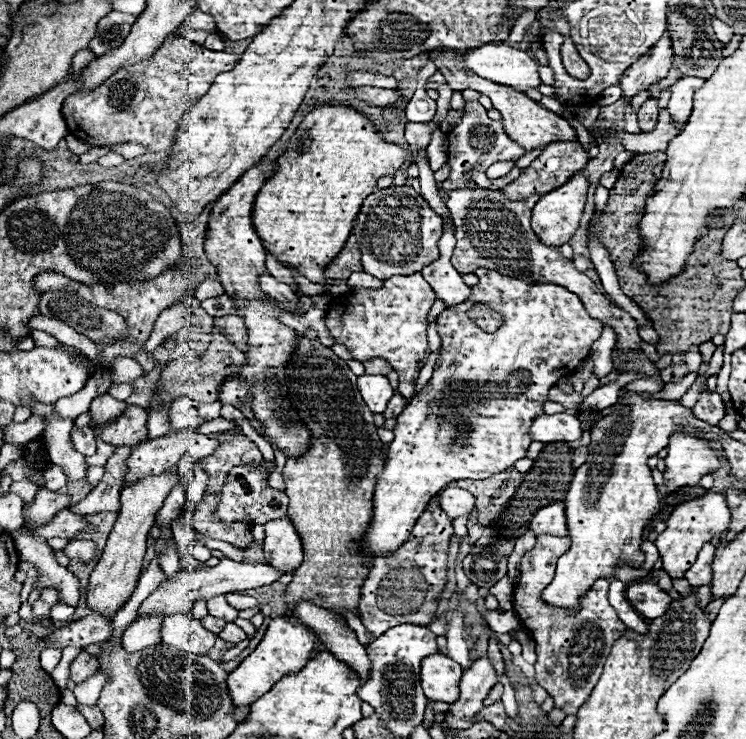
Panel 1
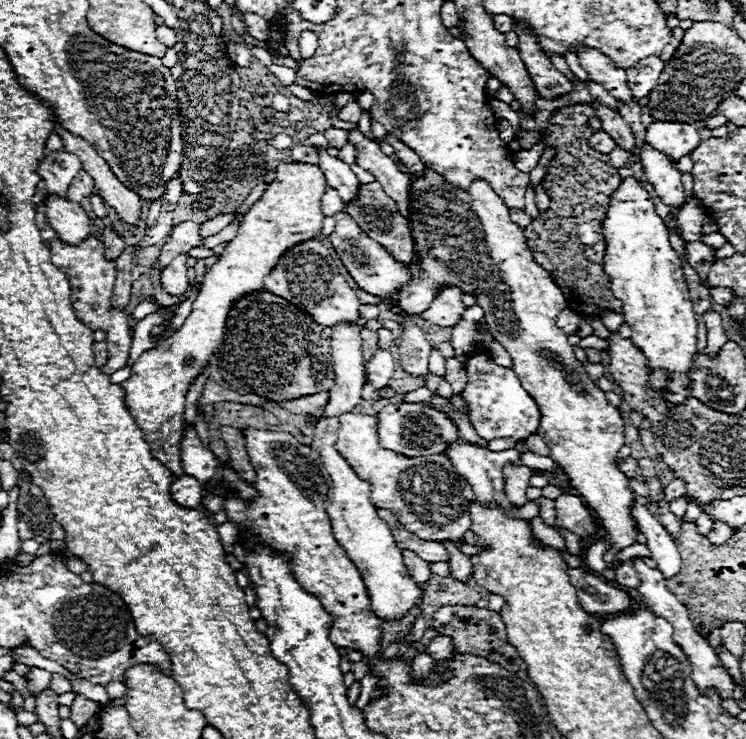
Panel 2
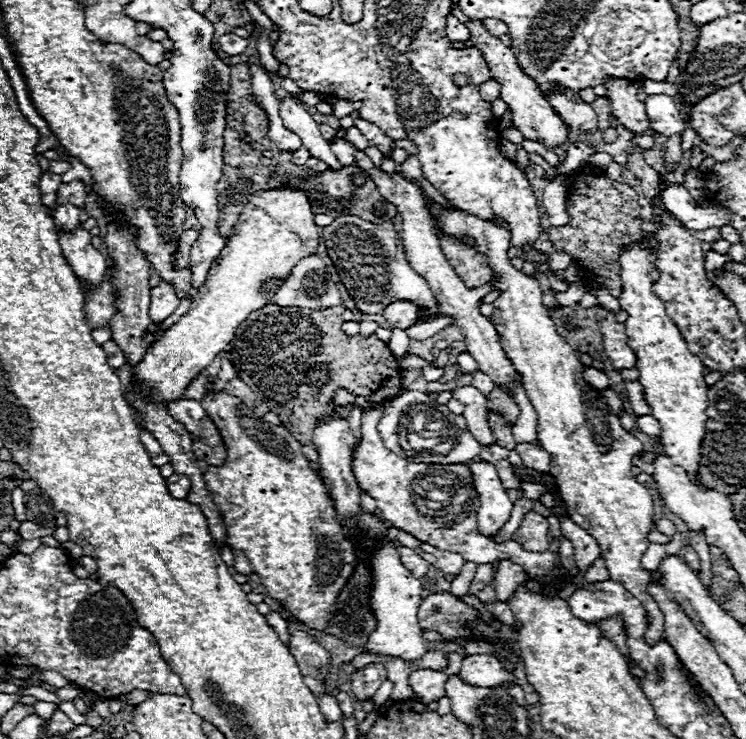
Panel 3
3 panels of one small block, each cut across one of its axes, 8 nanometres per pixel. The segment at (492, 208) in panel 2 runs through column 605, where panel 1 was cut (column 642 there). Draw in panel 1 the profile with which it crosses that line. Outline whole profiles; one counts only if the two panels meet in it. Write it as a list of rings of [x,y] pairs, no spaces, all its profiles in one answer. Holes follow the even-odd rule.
[[[626,392],[614,406],[612,412],[598,422],[592,424],[590,436],[592,442],[588,444],[588,458],[586,462],[576,470],[574,480],[570,482],[570,488],[566,492],[564,504],[568,506],[566,518],[568,518],[568,532],[572,538],[572,546],[566,554],[560,556],[556,566],[554,580],[544,588],[542,600],[550,606],[560,608],[578,608],[578,602],[586,588],[594,584],[598,578],[612,578],[614,568],[618,562],[626,562],[632,566],[632,562],[642,562],[644,556],[640,552],[640,544],[644,542],[644,530],[648,522],[660,512],[660,494],[656,490],[656,484],[652,480],[652,470],[648,468],[646,460],[650,456],[656,456],[662,448],[666,448],[670,432],[676,432],[678,428],[697,428],[704,438],[714,440],[718,438],[720,428],[711,426],[707,422],[692,417],[690,410],[682,406],[680,400],[648,400],[642,396],[642,392]]]

